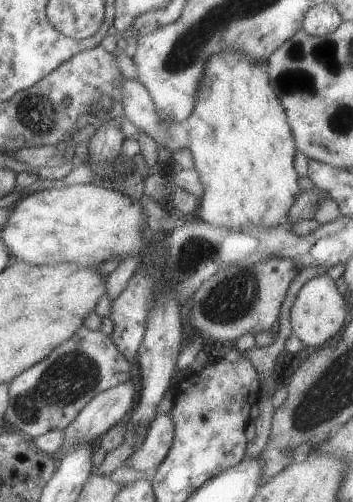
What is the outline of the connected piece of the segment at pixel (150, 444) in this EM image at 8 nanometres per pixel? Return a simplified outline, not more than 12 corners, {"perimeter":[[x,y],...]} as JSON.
{"perimeter":[[158,413],[126,466],[153,476],[173,441],[170,413]]}

